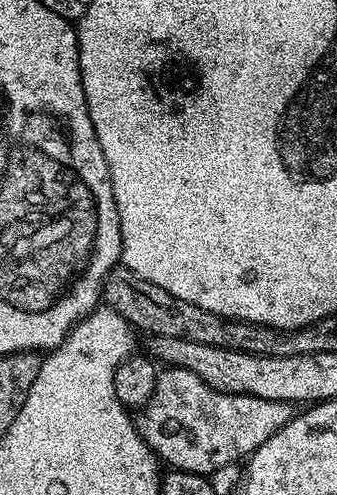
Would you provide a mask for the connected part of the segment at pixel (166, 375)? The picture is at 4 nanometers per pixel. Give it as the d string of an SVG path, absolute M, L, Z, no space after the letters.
M165 367L158 372L157 386L151 399L136 414L137 434L147 443L147 447L157 454L162 462L169 464L170 470L182 469L184 473L214 475L228 467L232 461L240 462L254 453L275 431L279 431L295 415L290 402L259 399L242 393L219 393L212 389L195 371Z

